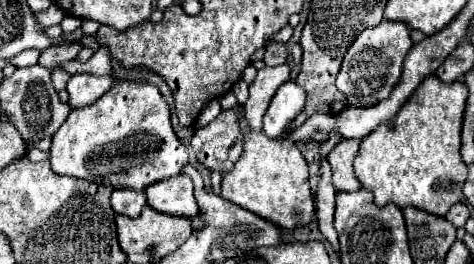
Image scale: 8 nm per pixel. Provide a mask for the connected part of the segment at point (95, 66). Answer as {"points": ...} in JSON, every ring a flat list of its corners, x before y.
{"points":[[98,49,92,59,88,59,86,63,76,63,68,61,62,65,70,75,72,73,92,73,92,75,108,75,110,73,110,53,106,49]]}

